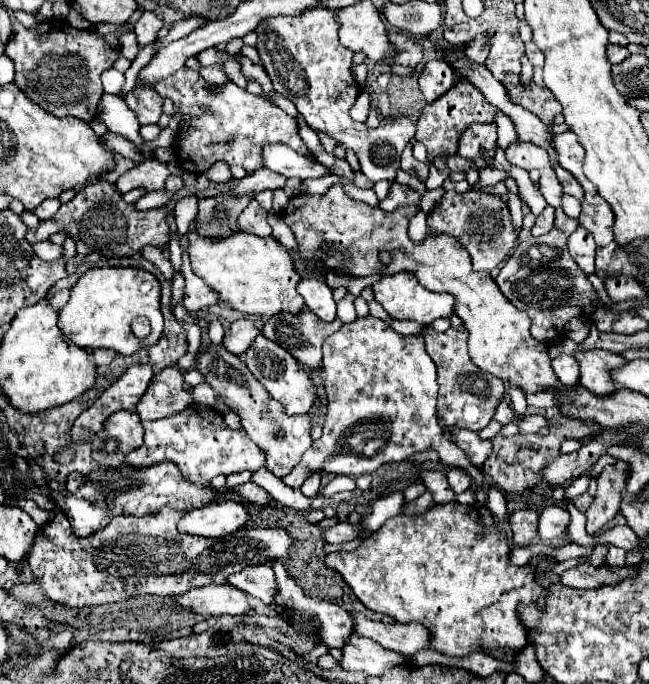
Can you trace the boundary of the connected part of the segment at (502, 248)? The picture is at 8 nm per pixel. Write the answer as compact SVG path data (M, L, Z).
M468 190L468 192L446 192L442 200L428 214L428 234L450 234L454 236L472 256L474 270L494 270L506 260L510 250L516 246L516 232L512 226L508 206L494 194Z

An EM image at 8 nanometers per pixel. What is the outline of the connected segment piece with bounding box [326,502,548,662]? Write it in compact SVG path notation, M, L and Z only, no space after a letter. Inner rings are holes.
M460 502L436 504L420 516L394 516L352 552L330 552L326 564L338 570L360 602L374 612L392 616L398 624L420 622L432 634L432 650L446 656L470 656L484 652L502 662L514 662L526 646L526 628L520 622L518 604L548 598L548 590L536 584L530 566L514 566L508 560L506 536L496 526L480 526L474 506Z

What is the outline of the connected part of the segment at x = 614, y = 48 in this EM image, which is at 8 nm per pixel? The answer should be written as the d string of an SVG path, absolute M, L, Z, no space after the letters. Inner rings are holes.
M608 44L608 60L610 60L612 64L618 64L618 62L622 62L622 60L628 58L628 56L630 56L630 52L628 52L624 46Z

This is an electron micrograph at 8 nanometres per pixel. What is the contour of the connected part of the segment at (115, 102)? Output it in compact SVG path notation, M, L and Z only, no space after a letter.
M102 94L100 106L98 106L98 118L104 120L110 132L126 136L136 146L146 146L146 140L140 136L136 114L126 106L124 98L118 94Z

